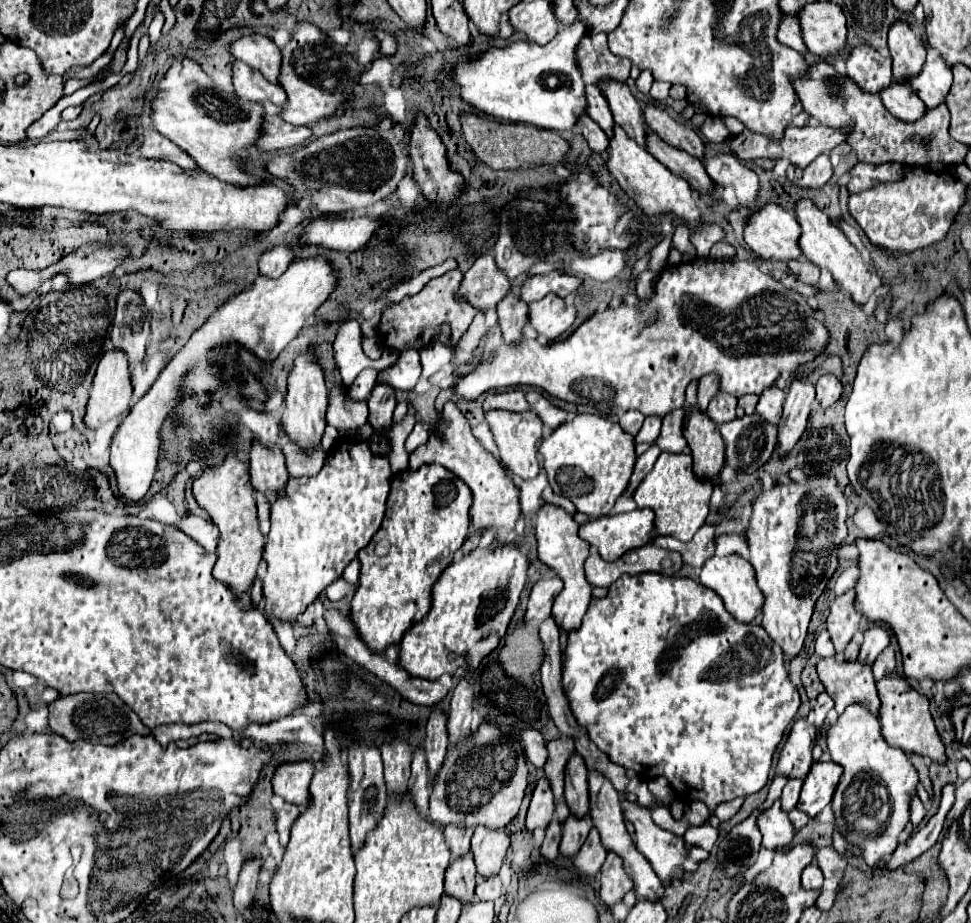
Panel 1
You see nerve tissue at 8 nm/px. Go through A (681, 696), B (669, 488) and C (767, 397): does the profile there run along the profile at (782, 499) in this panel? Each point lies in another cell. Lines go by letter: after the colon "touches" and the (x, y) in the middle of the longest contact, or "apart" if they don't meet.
A: touches (770, 637)
B: apart
C: apart

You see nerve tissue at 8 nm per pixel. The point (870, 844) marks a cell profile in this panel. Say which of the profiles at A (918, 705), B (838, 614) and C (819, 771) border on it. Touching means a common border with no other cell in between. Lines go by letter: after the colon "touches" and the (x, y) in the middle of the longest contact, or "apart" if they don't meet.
A: touches (885, 739)
B: apart
C: touches (839, 779)

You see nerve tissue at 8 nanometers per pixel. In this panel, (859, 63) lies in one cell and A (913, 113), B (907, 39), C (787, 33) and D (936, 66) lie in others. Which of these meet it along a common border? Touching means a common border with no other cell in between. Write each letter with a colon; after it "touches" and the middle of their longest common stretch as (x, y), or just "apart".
A: touches (885, 87)
B: touches (892, 67)
C: apart
D: apart

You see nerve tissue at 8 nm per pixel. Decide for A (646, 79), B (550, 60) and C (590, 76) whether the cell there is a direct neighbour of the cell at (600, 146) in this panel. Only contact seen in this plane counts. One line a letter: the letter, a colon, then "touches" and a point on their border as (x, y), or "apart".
A: apart
B: touches (577, 120)
C: apart

